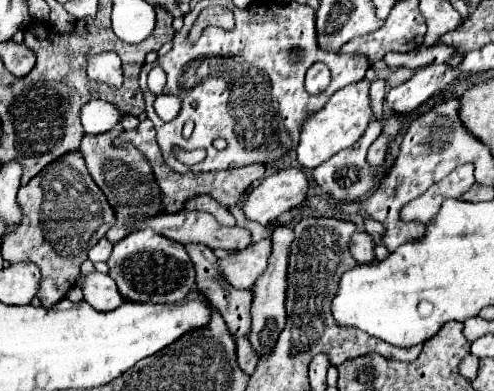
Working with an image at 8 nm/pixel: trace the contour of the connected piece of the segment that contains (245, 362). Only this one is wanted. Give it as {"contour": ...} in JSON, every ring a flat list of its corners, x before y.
{"contour":[[235,339,235,345,237,345,237,363,239,363,241,371,251,375,255,371,255,363,259,361,257,355,253,355,247,339]]}

